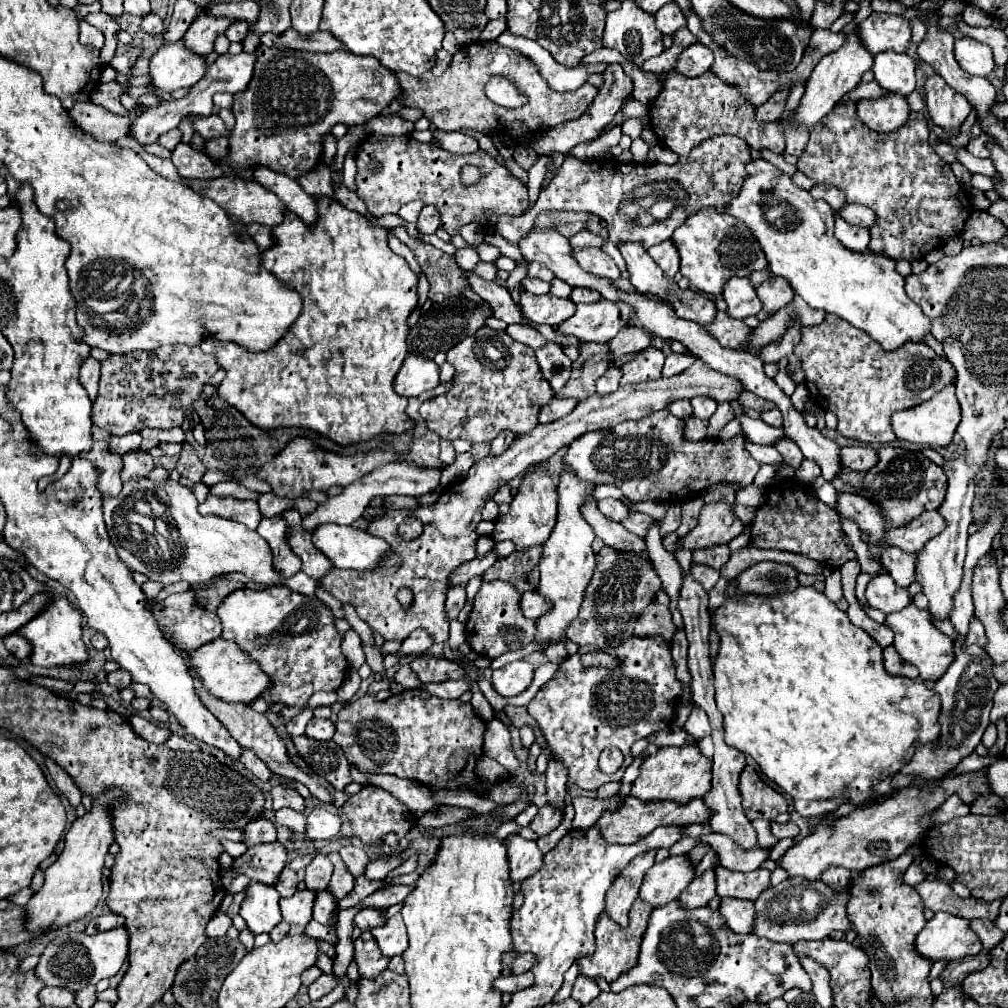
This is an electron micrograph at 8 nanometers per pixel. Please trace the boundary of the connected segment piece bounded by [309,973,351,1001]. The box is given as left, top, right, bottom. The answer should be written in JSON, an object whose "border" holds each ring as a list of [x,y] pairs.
{"border":[[[323,973],[323,975],[321,975],[317,981],[313,981],[313,983],[309,985],[309,997],[311,997],[311,1001],[315,1001],[315,999],[321,999],[323,995],[331,993],[331,991],[335,989],[335,985],[349,987],[349,985],[351,985],[351,981],[349,981],[349,975],[345,973],[345,975],[337,977],[335,973]]]}

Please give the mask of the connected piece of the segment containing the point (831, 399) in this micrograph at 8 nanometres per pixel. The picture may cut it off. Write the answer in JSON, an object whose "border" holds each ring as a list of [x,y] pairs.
{"border":[[[827,315],[821,325],[803,327],[801,341],[793,353],[803,363],[811,401],[837,415],[837,429],[845,437],[863,443],[895,441],[891,413],[925,403],[957,379],[955,367],[929,345],[907,341],[895,351],[885,351],[865,331],[837,315]]]}

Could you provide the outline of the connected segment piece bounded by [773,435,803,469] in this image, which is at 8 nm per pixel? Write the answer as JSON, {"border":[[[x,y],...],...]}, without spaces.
{"border":[[[783,435],[783,437],[777,439],[773,445],[775,445],[775,449],[783,455],[783,459],[787,461],[787,465],[791,465],[793,469],[799,467],[799,463],[803,461],[803,455],[801,455],[797,443],[793,443],[793,439],[789,439],[789,437]]]}

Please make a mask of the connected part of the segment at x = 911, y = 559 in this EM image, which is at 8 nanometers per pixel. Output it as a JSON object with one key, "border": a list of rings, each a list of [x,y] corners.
{"border":[[[889,547],[883,551],[881,563],[889,571],[889,575],[895,579],[897,585],[907,587],[913,583],[913,571],[915,571],[915,555],[899,551],[897,547]]]}

